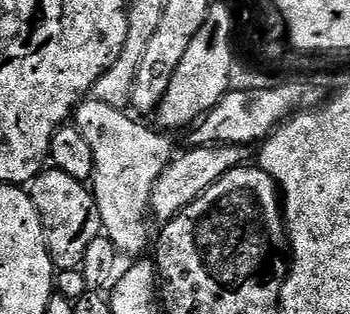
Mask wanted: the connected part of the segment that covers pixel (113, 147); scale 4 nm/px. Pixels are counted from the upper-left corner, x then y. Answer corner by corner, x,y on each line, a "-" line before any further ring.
85,100
75,111
75,129
83,136
83,140
87,140
87,144
91,144
91,152
95,156
91,189
99,204
104,237
110,238
122,255
141,256
151,246
149,201
157,181
173,161
175,149
160,129
152,130
136,122
141,120
130,114
119,107

